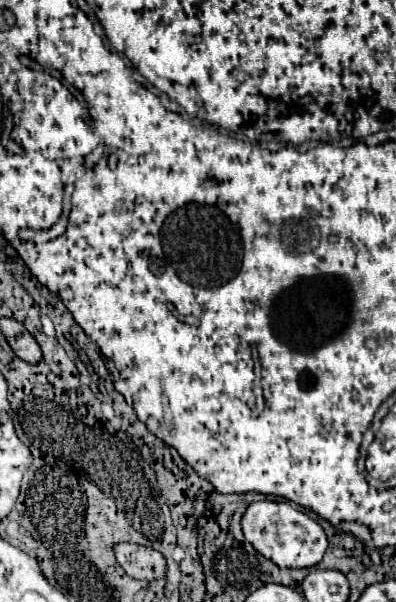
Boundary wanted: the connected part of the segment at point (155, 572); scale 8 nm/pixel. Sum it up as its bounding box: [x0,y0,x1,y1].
[116,544,166,580]

